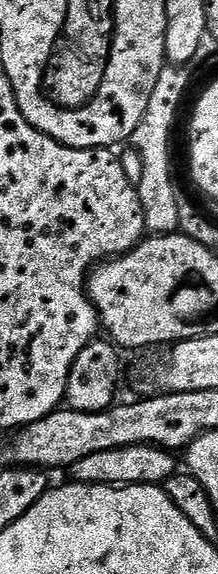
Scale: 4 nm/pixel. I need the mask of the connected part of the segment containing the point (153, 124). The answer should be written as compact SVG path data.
M164 65L157 80L156 89L149 98L148 109L138 123L137 130L131 135L130 145L139 152L143 162L142 179L136 185L141 198L143 217L146 219L147 232L152 235L172 235L179 229L177 196L178 189L173 184L171 174L171 130L179 104L189 86L188 67Z

